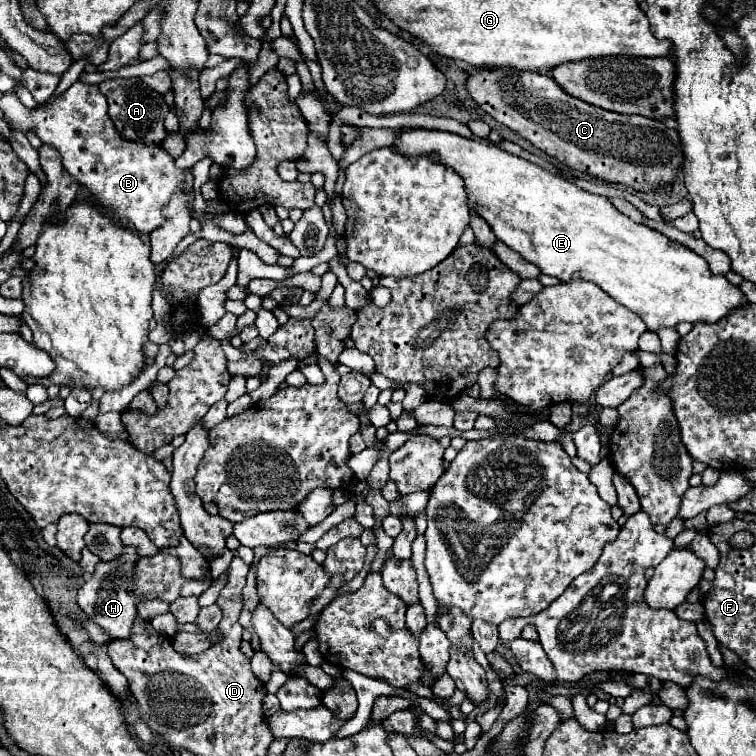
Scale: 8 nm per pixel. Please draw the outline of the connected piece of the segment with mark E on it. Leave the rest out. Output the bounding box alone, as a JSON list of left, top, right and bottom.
[393,128,749,332]

